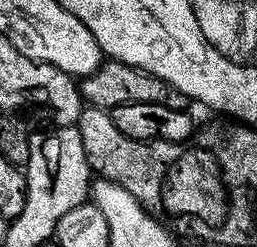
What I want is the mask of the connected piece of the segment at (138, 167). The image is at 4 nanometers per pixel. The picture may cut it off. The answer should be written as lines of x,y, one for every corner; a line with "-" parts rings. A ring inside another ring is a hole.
82,109
76,127
83,140
83,152
89,161
90,171
104,181
114,182
119,188
131,192
142,208
157,219
159,180
165,172
165,166
171,162
171,158
177,156
177,142
131,140
131,136
123,136
123,132
111,124
108,109

